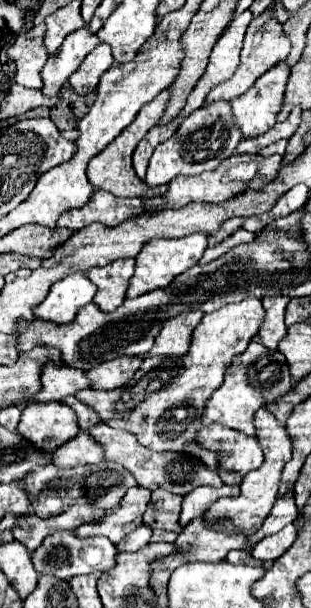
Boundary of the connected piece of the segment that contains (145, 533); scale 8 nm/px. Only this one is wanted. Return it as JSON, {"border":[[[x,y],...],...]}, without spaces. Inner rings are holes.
{"border":[[[141,525],[141,527],[135,529],[133,533],[129,533],[129,535],[117,545],[117,549],[119,549],[119,551],[137,551],[137,549],[145,547],[145,545],[149,543],[149,539],[151,539],[151,529],[149,529],[147,525]]]}

